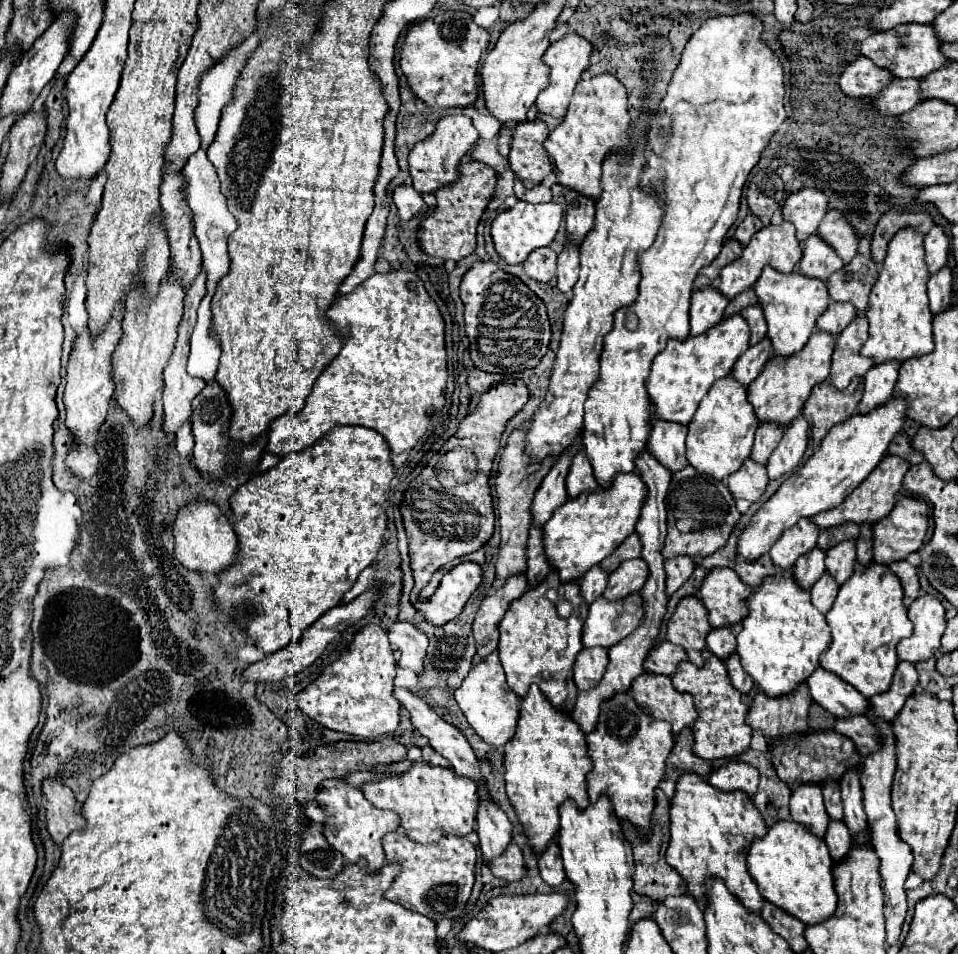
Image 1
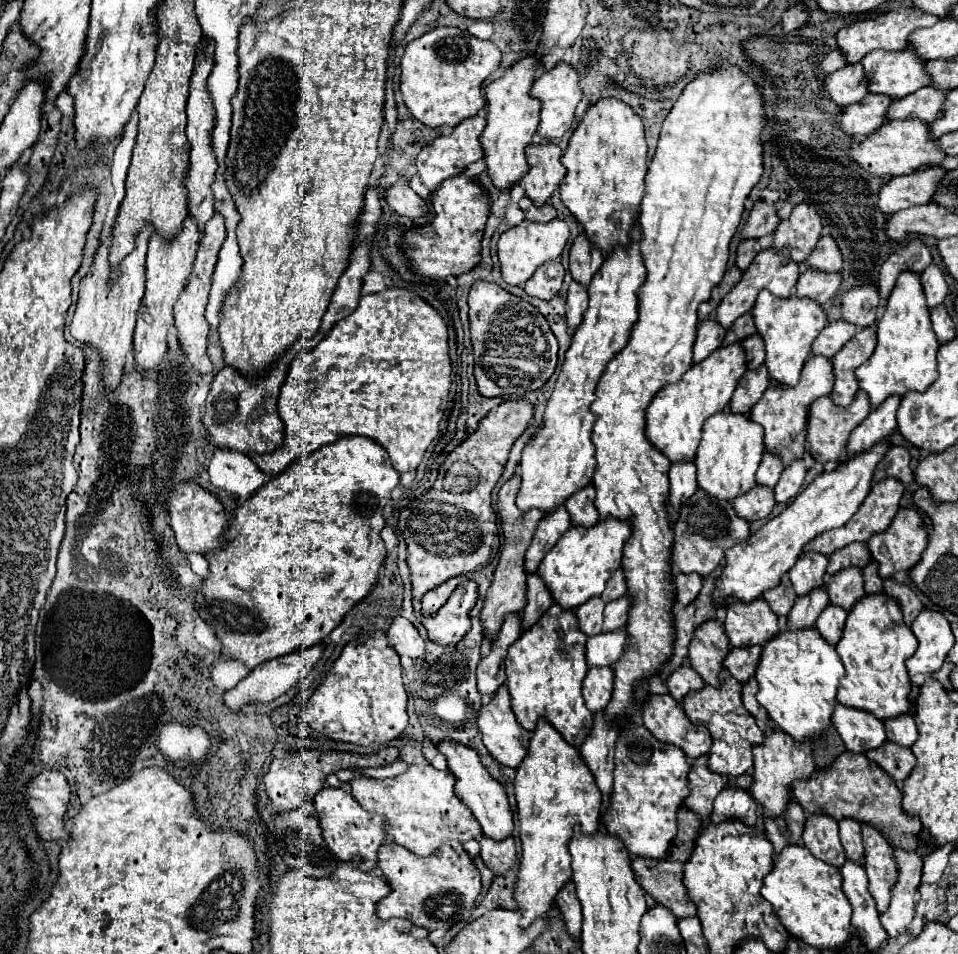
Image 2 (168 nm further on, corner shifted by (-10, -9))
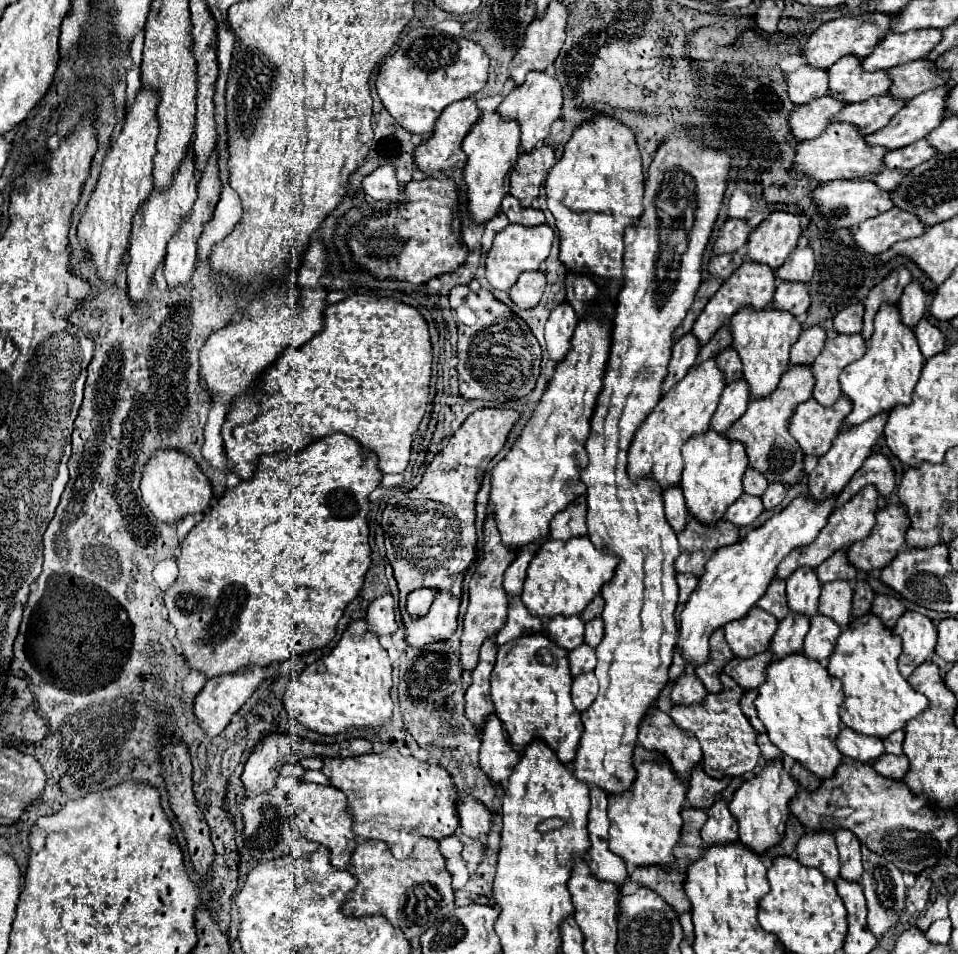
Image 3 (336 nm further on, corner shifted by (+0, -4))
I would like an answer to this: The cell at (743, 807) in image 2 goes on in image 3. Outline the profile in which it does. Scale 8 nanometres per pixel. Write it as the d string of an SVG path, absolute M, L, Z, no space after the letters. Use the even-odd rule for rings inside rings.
M717 800L711 808L709 808L709 818L705 822L705 826L701 828L701 838L705 842L705 846L715 846L715 844L733 844L739 840L737 834L737 822L731 816L727 804L723 800Z

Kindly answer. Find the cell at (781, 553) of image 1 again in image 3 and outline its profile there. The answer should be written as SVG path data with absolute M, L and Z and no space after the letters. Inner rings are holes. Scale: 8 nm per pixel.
M799 568L787 578L787 604L791 612L799 612L807 618L817 614L817 602L821 594L821 584L811 568Z

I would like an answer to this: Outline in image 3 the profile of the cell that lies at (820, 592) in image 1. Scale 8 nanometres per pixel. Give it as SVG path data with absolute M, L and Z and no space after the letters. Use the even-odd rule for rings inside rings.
M821 614L811 618L811 630L805 636L805 648L803 654L807 658L813 658L817 662L827 662L829 654L833 652L833 646L837 642L837 634L841 634L841 628Z

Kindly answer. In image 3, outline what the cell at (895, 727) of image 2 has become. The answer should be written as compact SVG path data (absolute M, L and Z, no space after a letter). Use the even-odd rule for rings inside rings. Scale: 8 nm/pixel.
M871 612L863 618L853 620L839 636L837 646L829 658L827 672L841 680L845 704L841 710L841 720L847 728L875 736L883 740L885 752L901 754L903 746L903 728L909 720L925 710L929 704L923 694L917 694L913 686L899 674L897 658L901 654L901 640L887 630L877 616ZM899 730L899 732L897 732ZM891 734L891 736L889 736Z

